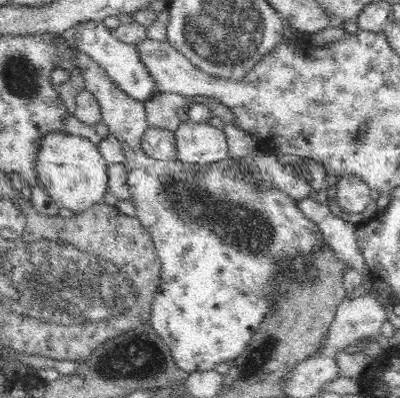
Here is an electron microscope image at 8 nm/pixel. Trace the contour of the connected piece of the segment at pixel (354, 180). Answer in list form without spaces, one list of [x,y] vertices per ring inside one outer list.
[[[354,175],[342,176],[332,195],[346,213],[362,213],[370,205],[370,186]]]

